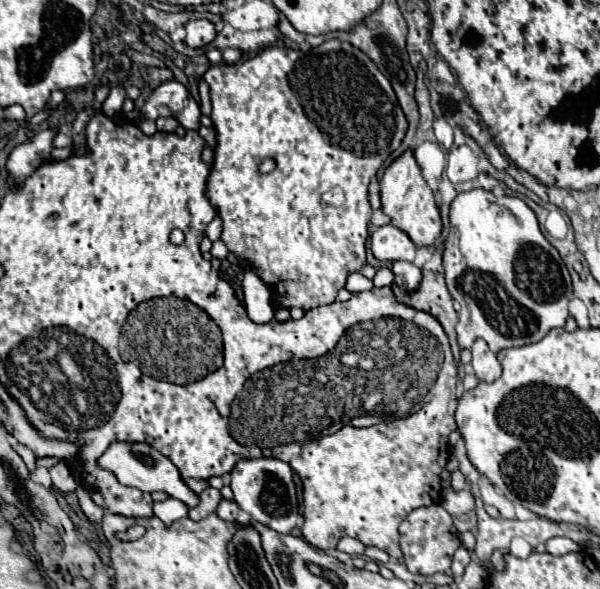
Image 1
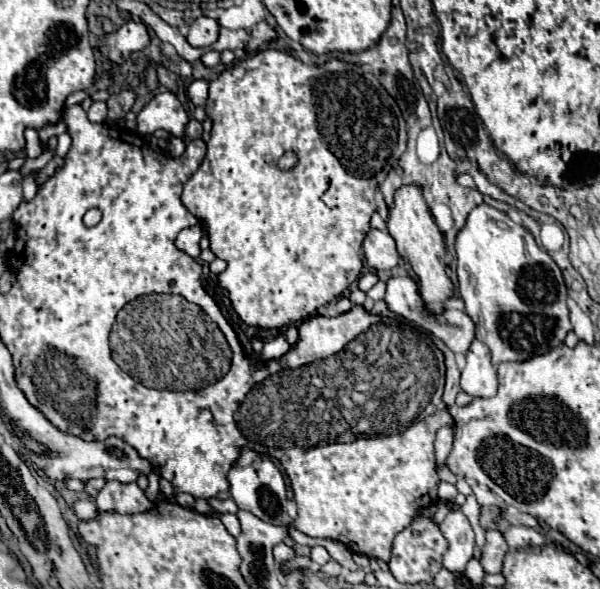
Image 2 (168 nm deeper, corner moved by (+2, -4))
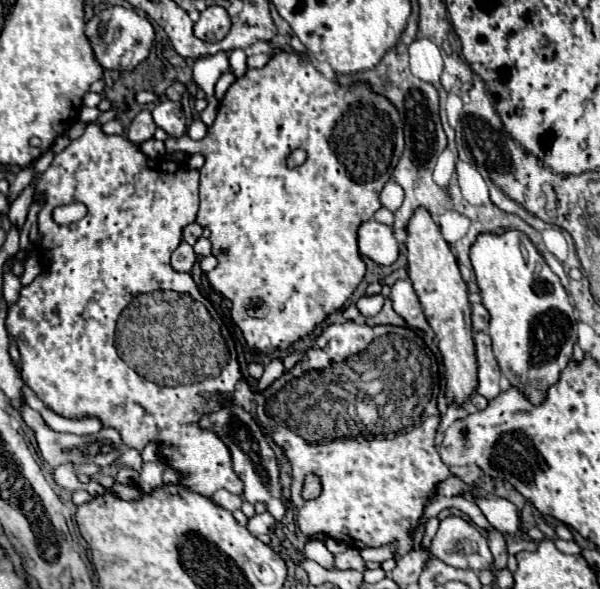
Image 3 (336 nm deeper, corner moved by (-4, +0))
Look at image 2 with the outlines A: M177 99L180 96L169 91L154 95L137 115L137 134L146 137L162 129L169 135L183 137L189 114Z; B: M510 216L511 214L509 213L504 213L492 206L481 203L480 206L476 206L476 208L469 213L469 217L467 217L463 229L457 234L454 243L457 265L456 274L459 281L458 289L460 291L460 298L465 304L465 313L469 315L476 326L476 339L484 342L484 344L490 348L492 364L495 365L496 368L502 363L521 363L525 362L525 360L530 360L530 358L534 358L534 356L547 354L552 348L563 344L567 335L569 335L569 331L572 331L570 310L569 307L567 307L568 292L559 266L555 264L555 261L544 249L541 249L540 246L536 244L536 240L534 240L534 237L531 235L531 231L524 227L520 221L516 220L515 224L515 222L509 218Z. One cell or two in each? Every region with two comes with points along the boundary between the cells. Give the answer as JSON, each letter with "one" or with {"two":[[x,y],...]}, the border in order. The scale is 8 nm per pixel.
{"A":"one","B":"one"}

